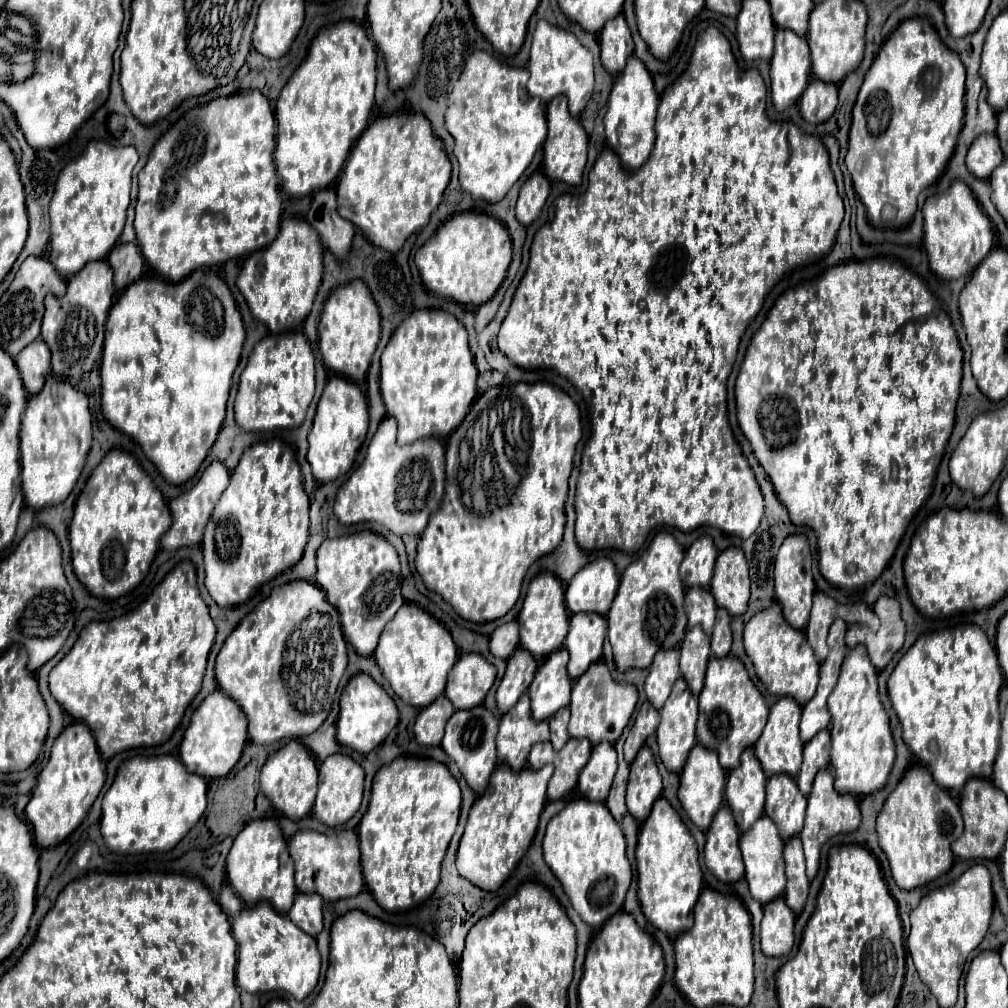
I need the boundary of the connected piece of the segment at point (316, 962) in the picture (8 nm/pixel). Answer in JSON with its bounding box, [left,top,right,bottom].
[231,903,321,1001]

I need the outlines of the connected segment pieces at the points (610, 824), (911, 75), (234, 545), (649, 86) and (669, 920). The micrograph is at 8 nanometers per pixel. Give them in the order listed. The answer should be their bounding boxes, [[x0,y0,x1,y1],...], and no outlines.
[[543,799,631,929],[845,17,965,229],[203,439,309,607],[605,55,659,171],[637,799,703,937]]

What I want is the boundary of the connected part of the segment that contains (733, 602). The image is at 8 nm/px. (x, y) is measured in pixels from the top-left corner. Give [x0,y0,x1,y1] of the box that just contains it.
[711,547,749,615]

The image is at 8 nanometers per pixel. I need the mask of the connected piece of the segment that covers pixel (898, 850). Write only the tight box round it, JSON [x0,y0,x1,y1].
[877,765,963,889]

